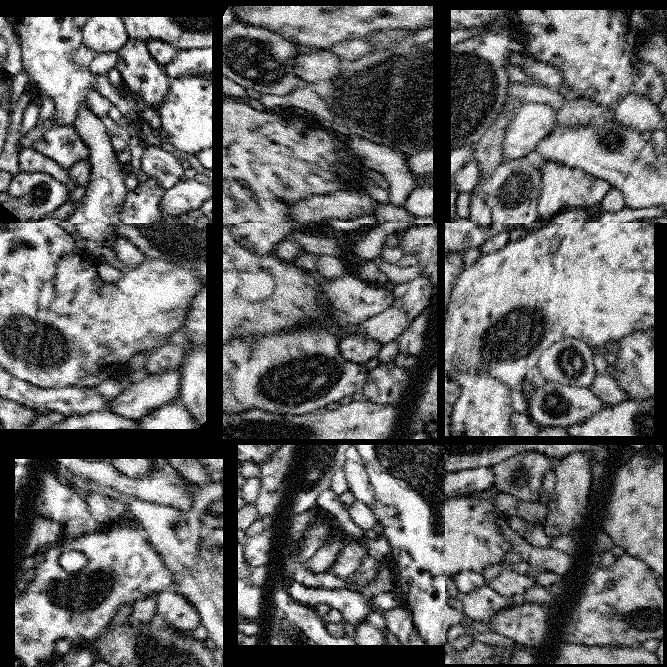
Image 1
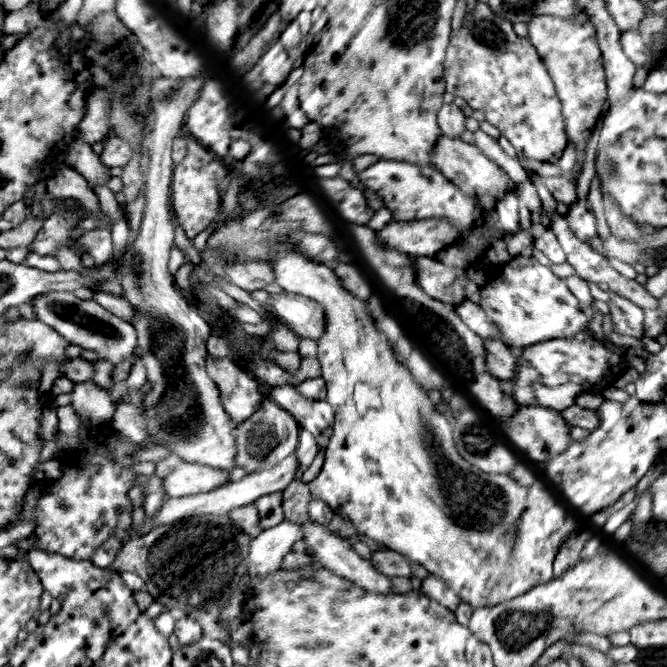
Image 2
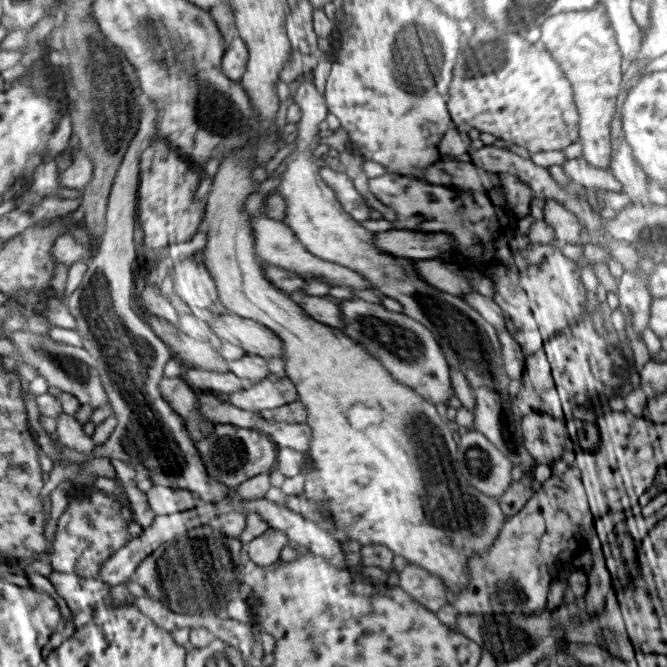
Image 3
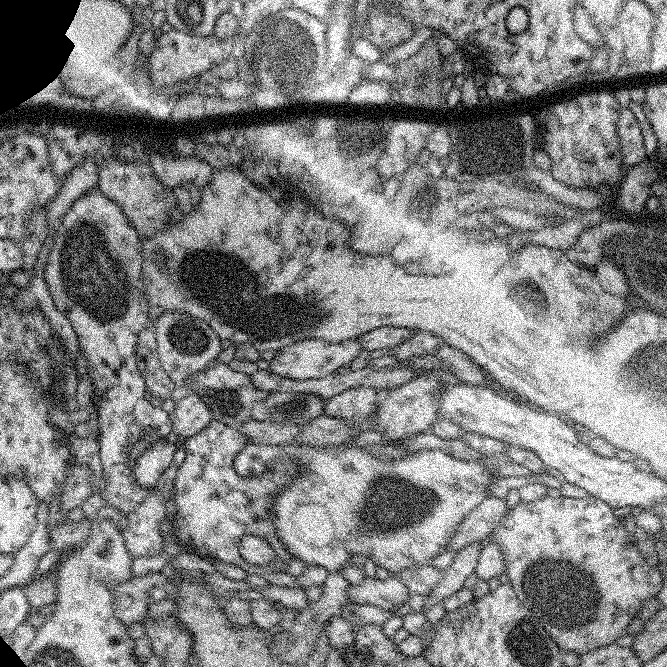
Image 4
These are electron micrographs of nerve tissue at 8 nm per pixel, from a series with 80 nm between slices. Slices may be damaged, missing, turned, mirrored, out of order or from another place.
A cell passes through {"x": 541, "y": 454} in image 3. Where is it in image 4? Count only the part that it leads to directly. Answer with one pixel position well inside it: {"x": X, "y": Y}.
{"x": 189, "y": 415}

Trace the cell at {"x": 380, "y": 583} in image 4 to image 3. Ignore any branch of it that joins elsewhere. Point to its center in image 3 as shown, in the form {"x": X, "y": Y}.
{"x": 566, "y": 228}

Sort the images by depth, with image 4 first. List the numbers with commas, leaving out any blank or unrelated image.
4, 3, 2, 1

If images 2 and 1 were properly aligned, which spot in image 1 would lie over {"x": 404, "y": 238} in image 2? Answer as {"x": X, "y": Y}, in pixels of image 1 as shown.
{"x": 583, "y": 456}

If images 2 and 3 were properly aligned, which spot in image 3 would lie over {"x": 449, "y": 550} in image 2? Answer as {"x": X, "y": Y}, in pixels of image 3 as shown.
{"x": 433, "y": 550}

